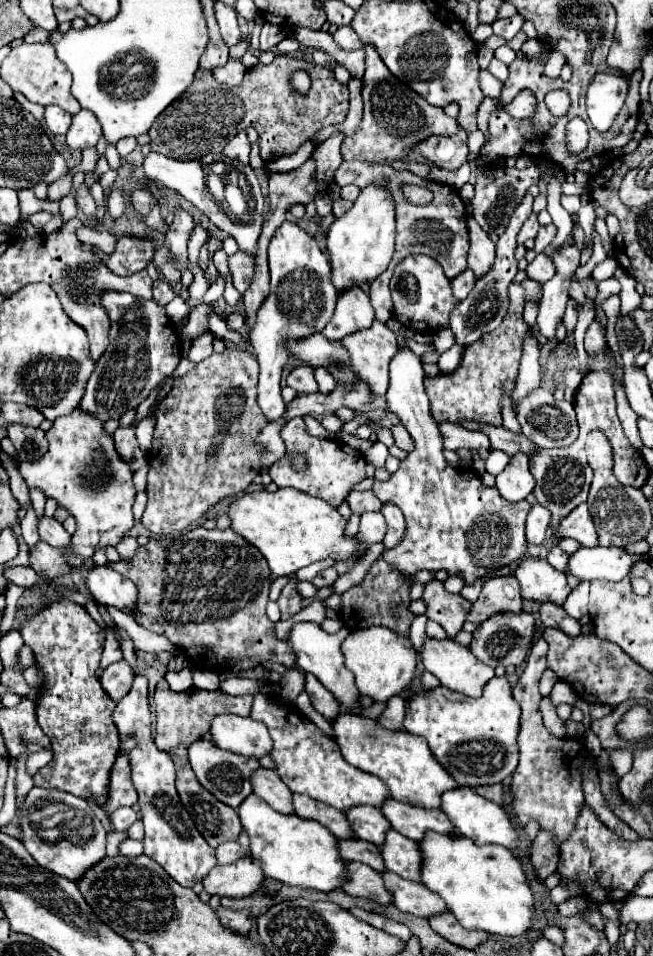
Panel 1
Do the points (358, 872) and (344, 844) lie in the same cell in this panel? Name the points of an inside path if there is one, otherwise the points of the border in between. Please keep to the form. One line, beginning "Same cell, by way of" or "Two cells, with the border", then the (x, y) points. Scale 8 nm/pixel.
Two cells, with the border (347, 862), (365, 863), (365, 865), (372, 867), (373, 869), (375, 869), (375, 871), (379, 871), (379, 873), (382, 874)

